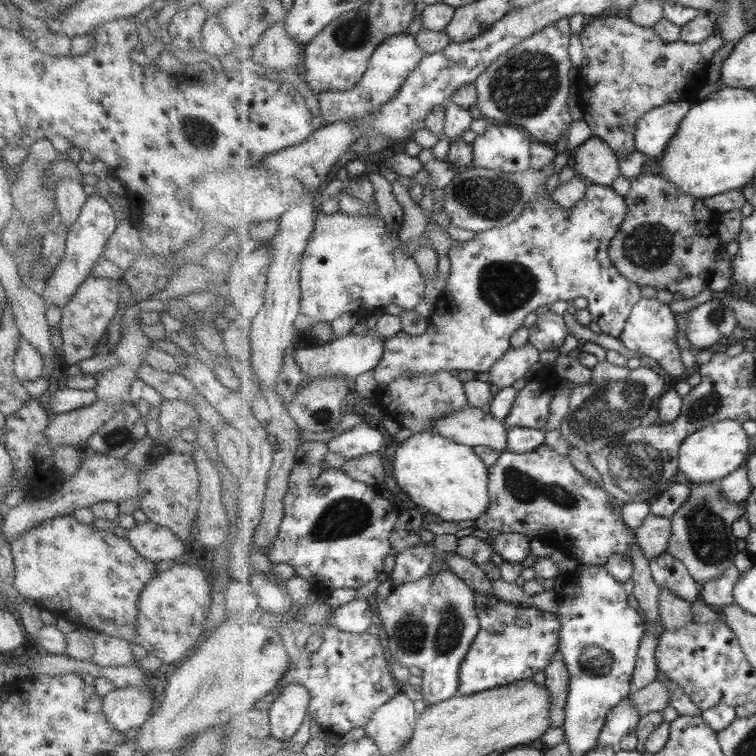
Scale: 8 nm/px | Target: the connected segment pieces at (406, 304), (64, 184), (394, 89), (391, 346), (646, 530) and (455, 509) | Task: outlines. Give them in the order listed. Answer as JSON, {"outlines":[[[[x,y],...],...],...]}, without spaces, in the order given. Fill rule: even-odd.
{"outlines":[[[[337,211],[326,215],[318,212],[318,218],[316,222],[315,232],[309,239],[309,245],[307,245],[306,252],[303,258],[303,267],[301,267],[301,280],[302,280],[302,304],[301,313],[308,315],[313,319],[319,319],[320,321],[327,321],[330,324],[339,318],[339,315],[343,315],[345,312],[354,312],[356,314],[369,314],[374,312],[375,309],[382,309],[389,304],[396,304],[402,307],[404,310],[413,310],[425,296],[425,284],[426,278],[419,268],[419,264],[414,260],[413,256],[406,256],[404,252],[404,243],[399,234],[396,236],[388,235],[387,228],[385,228],[385,220],[382,216],[351,216],[351,214],[345,214],[345,212]]],[[[71,178],[58,179],[57,183],[55,183],[54,202],[60,214],[59,222],[69,228],[77,219],[85,199],[82,182]]],[[[406,34],[389,36],[371,57],[370,66],[357,87],[351,88],[346,94],[331,91],[318,94],[320,111],[326,124],[360,121],[368,118],[370,114],[375,114],[378,108],[392,100],[401,91],[401,87],[411,72],[419,66],[423,57],[425,52],[417,45],[415,36]]],[[[587,184],[585,196],[576,202],[571,208],[563,209],[557,203],[551,199],[551,193],[547,194],[545,186],[537,192],[535,200],[531,204],[527,204],[527,208],[523,210],[523,214],[512,222],[507,224],[503,228],[484,230],[479,232],[471,240],[468,241],[454,241],[451,250],[449,250],[450,260],[450,275],[447,279],[447,286],[439,296],[437,303],[435,304],[435,310],[430,316],[428,329],[422,335],[405,335],[403,332],[388,338],[385,340],[385,354],[379,362],[379,366],[374,369],[374,378],[377,382],[377,386],[389,386],[393,380],[397,378],[403,378],[403,376],[421,376],[421,374],[431,374],[435,372],[441,372],[443,370],[459,371],[459,370],[472,370],[474,373],[478,372],[491,372],[491,368],[494,368],[494,364],[498,363],[512,349],[511,338],[523,327],[523,322],[527,320],[527,316],[531,312],[537,312],[539,306],[545,306],[557,302],[557,300],[572,301],[575,298],[582,296],[588,301],[587,308],[591,311],[593,320],[601,328],[601,331],[609,336],[619,338],[625,330],[625,324],[631,316],[631,310],[633,306],[641,301],[641,288],[639,284],[631,282],[629,278],[625,278],[619,269],[614,265],[614,262],[610,258],[610,246],[615,235],[619,234],[619,227],[622,226],[623,221],[627,218],[627,200],[626,197],[621,196],[612,186],[600,185],[600,184]]],[[[651,514],[643,525],[635,530],[639,546],[647,558],[657,558],[667,551],[669,540],[673,536],[673,522],[670,519]]],[[[431,430],[421,431],[414,433],[399,445],[393,467],[397,489],[405,492],[419,508],[440,517],[443,521],[476,522],[490,510],[490,468],[485,465],[482,457],[475,453],[474,447],[458,444]]]]}

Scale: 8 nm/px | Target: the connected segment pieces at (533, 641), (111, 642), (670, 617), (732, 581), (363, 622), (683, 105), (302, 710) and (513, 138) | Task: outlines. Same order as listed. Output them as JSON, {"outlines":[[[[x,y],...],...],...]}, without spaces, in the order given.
{"outlines":[[[[475,590],[474,594],[476,594],[475,607],[477,607],[482,628],[474,643],[471,644],[463,664],[461,664],[459,695],[475,695],[483,691],[490,691],[493,688],[531,679],[537,672],[545,672],[547,666],[551,664],[553,656],[560,654],[561,621],[559,621],[557,613],[545,612],[535,607],[507,603],[501,601],[499,596],[483,595]]],[[[96,632],[93,638],[93,653],[89,660],[97,666],[121,667],[125,664],[137,664],[131,652],[131,644],[121,637],[111,637],[105,633]]],[[[667,588],[661,589],[659,612],[666,630],[679,630],[687,624],[696,623],[693,603],[682,600]]],[[[731,566],[727,572],[718,580],[711,580],[707,584],[707,588],[701,592],[703,597],[701,600],[712,608],[720,610],[725,606],[736,604],[734,591],[736,585],[742,580],[743,573],[739,572],[735,566]]],[[[365,599],[353,600],[333,611],[331,625],[352,633],[366,633],[373,624],[373,610]]],[[[681,101],[647,112],[637,123],[636,150],[649,157],[662,157],[694,105],[695,101]]],[[[289,684],[276,697],[270,710],[271,736],[285,744],[297,734],[307,712],[312,696],[307,686]]],[[[491,123],[485,133],[475,138],[472,166],[523,173],[531,167],[533,139],[522,128]]]]}

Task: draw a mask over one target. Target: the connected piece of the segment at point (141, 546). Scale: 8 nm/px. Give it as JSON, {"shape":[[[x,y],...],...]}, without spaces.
{"shape":[[[147,521],[144,524],[136,524],[135,527],[132,527],[126,538],[141,558],[153,563],[173,561],[174,558],[177,559],[191,548],[190,545],[177,539],[173,532],[170,532],[167,528]]]}

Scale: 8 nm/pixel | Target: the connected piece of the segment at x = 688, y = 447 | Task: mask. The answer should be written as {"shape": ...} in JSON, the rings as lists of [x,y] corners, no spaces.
{"shape":[[[735,419],[720,420],[695,431],[683,442],[680,451],[680,471],[691,484],[721,482],[747,463],[750,448],[750,436],[745,432],[743,422]]]}

